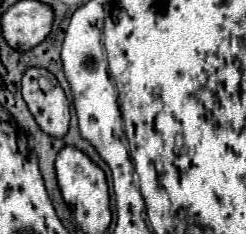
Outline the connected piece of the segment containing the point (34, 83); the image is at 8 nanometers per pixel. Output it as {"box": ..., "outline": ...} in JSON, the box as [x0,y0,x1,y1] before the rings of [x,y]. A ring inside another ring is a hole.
{"box":[23,67,69,137],"outline":[[[31,67],[23,75],[23,99],[41,131],[63,137],[69,129],[69,101],[47,69]]]}

